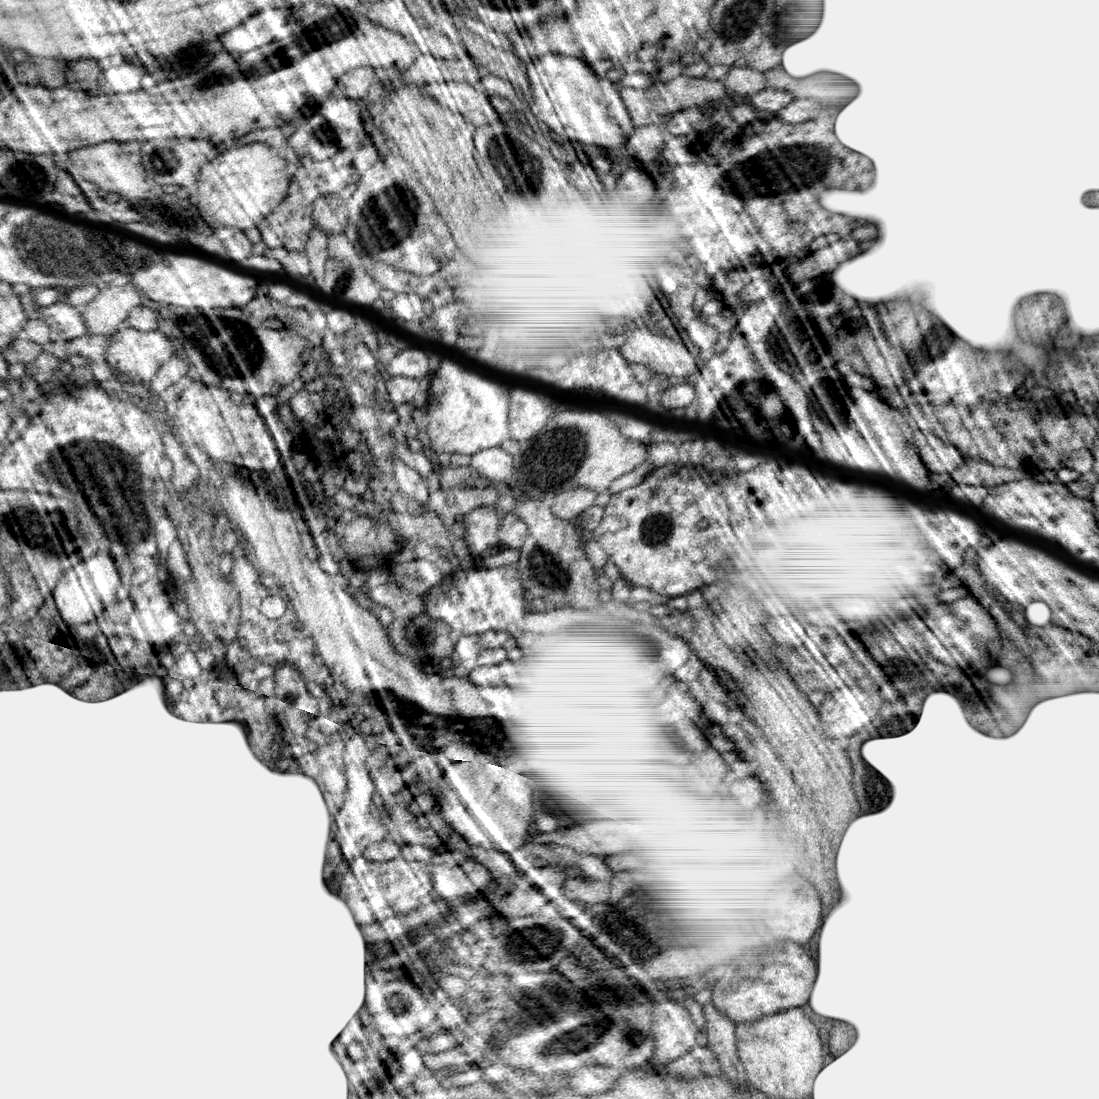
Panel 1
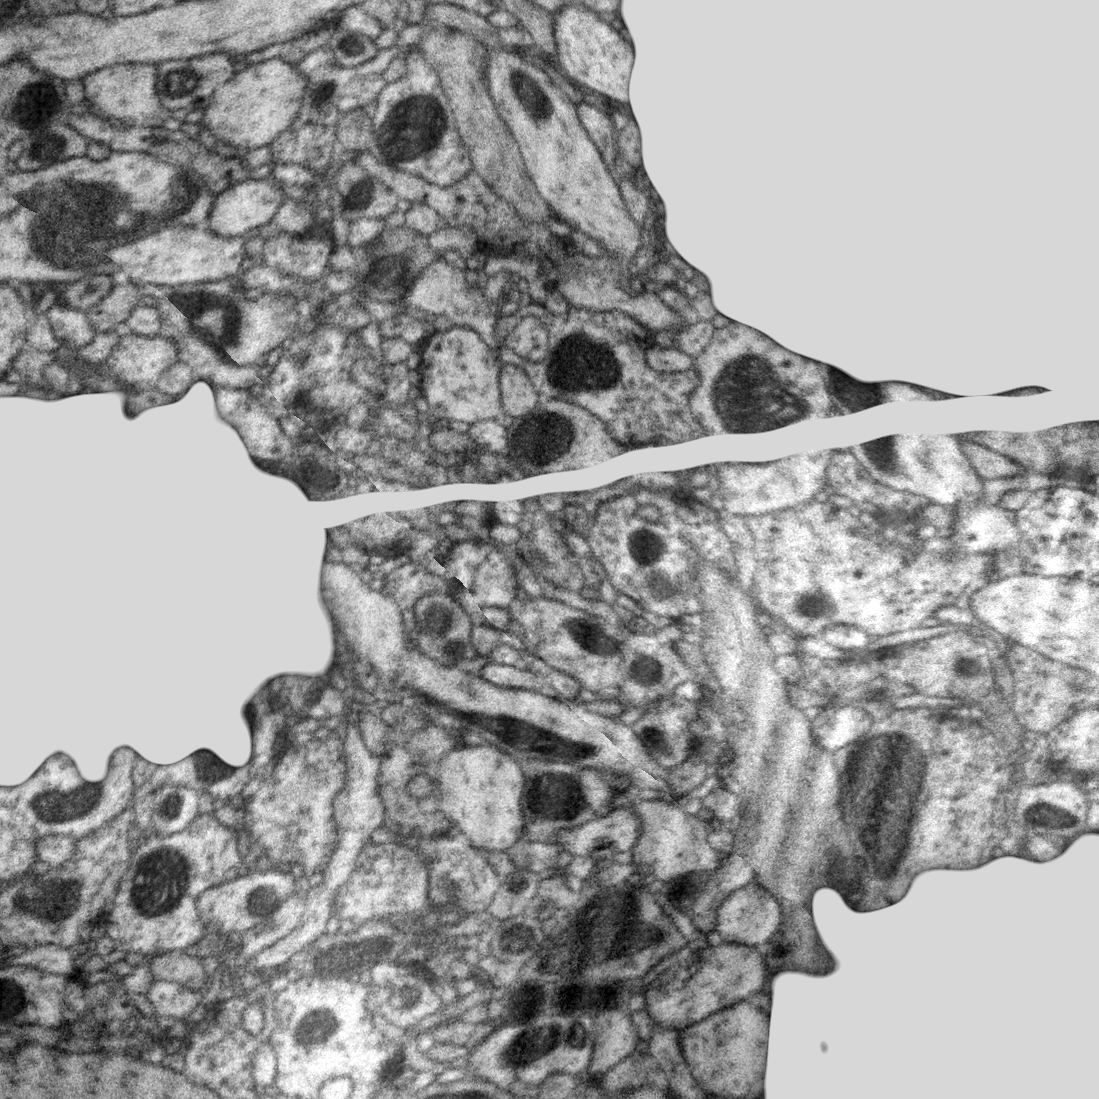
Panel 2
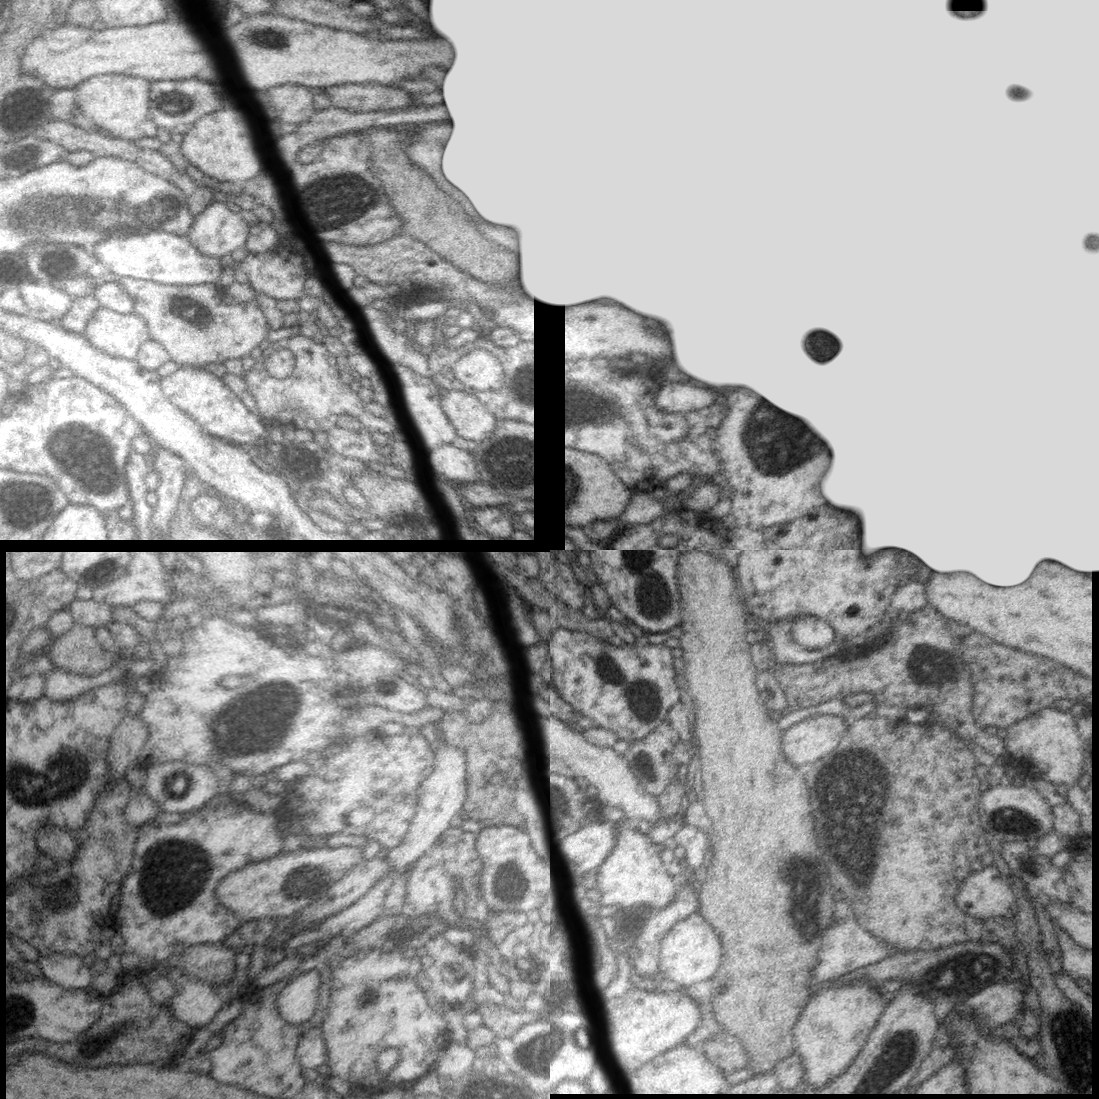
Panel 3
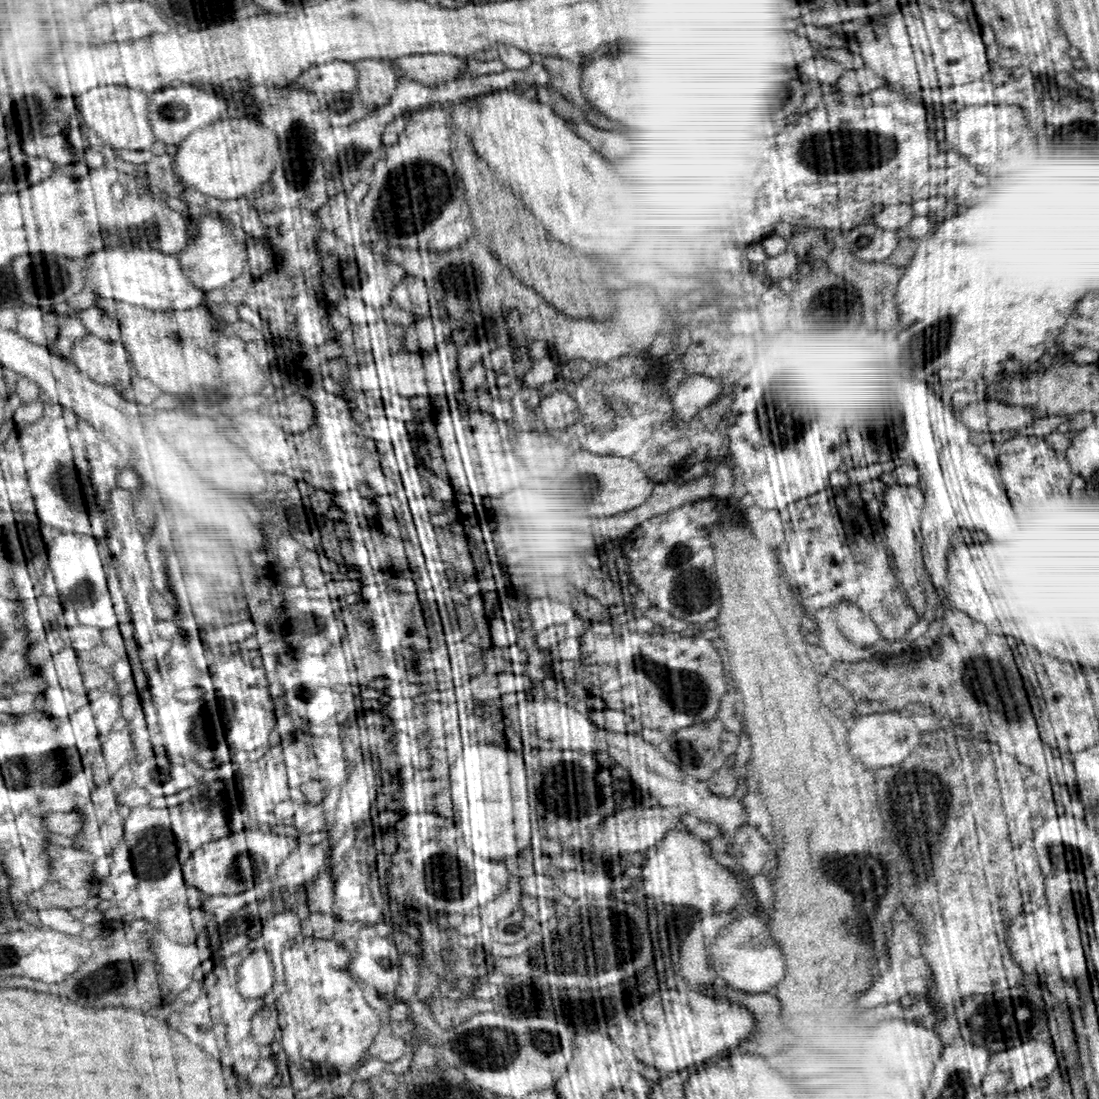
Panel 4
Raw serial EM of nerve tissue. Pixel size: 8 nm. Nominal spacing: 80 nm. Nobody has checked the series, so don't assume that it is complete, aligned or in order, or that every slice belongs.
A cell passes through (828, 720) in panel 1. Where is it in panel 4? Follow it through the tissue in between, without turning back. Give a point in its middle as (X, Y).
(878, 740)

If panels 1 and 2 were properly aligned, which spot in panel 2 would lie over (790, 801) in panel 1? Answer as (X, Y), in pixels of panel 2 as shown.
(766, 807)

